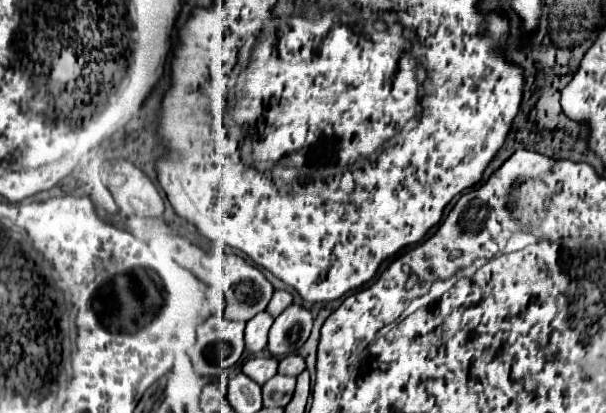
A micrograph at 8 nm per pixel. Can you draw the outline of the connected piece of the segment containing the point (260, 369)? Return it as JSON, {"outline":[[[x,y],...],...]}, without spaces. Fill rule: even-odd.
{"outline":[[[255,357],[243,365],[243,373],[259,385],[265,385],[277,373],[277,365],[279,361],[275,357]]]}

